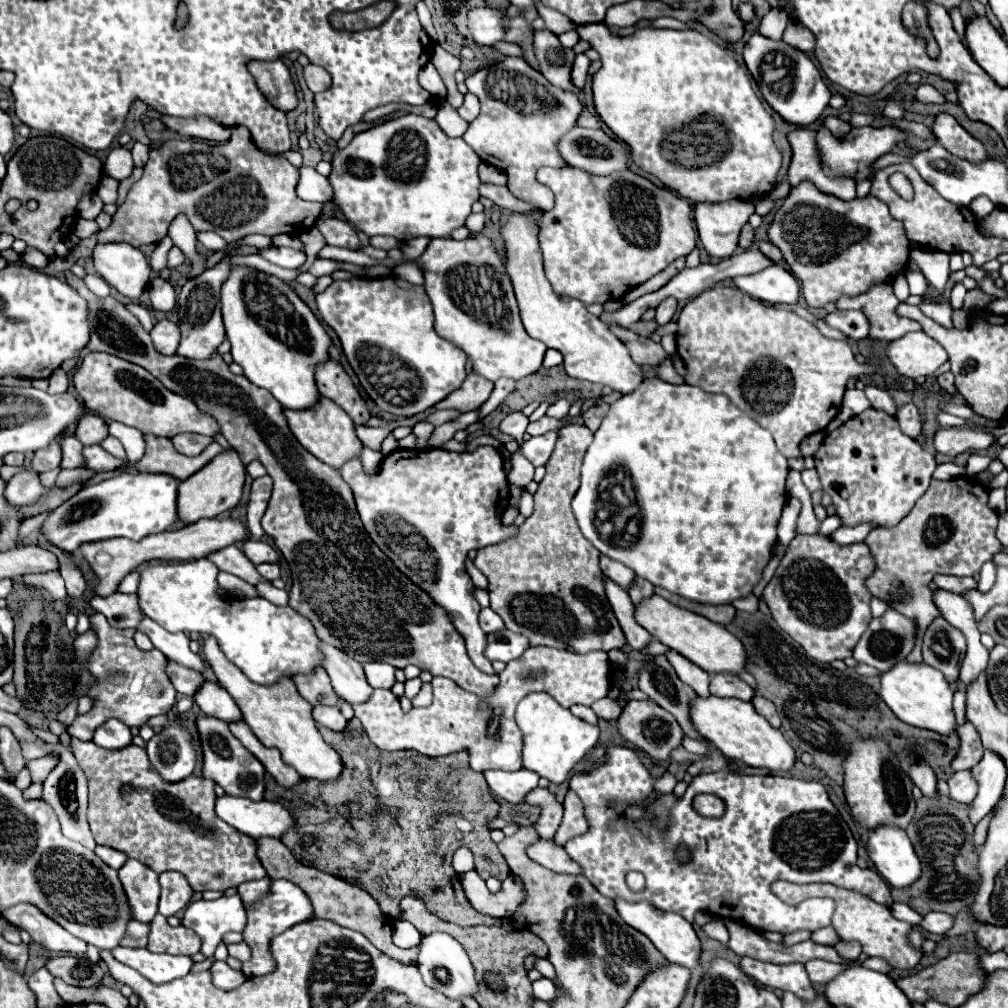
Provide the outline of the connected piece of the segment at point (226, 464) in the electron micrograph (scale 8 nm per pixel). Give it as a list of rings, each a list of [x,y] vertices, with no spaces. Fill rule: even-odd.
[[[234,447],[224,449],[210,463],[206,463],[206,467],[202,467],[200,471],[196,471],[194,475],[190,475],[180,483],[180,489],[178,489],[180,519],[184,523],[194,523],[202,517],[216,517],[228,509],[234,509],[242,497],[244,483],[246,483],[246,465],[240,453]]]

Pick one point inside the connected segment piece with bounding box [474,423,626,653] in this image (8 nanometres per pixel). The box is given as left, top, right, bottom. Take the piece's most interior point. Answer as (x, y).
(546, 583)

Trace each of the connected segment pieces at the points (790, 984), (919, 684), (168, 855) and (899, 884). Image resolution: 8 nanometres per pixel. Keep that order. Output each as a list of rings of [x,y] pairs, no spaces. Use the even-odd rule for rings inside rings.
[[[742,957],[740,969],[756,979],[758,983],[772,987],[772,989],[786,989],[794,995],[798,995],[802,1001],[812,1001],[816,997],[814,987],[806,975],[806,969],[802,963],[788,963],[788,965],[774,965],[774,963],[764,963],[758,959]]]
[[[902,661],[894,665],[888,673],[882,673],[880,681],[882,681],[880,697],[900,721],[912,727],[936,731],[940,735],[950,735],[956,731],[956,715],[952,709],[954,691],[950,689],[944,675],[940,675],[940,671],[936,671],[934,667],[928,667],[926,663],[914,665],[914,663]]]
[[[72,737],[72,753],[88,777],[88,823],[98,845],[108,845],[124,851],[128,857],[138,859],[156,873],[180,871],[182,875],[186,875],[194,891],[226,891],[230,887],[238,887],[244,881],[262,879],[266,875],[256,855],[256,841],[236,831],[216,815],[216,783],[212,783],[212,779],[190,775],[180,783],[164,783],[164,779],[160,779],[160,775],[152,771],[146,749],[134,743],[122,747],[120,751],[108,751],[94,741],[80,741]],[[124,783],[130,783],[134,787],[130,795],[120,795],[120,787]]]
[[[878,827],[868,837],[868,857],[876,871],[894,887],[904,889],[922,875],[922,863],[900,827]]]

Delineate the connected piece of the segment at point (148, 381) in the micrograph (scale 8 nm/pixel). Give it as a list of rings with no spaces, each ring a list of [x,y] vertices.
[[[86,353],[82,363],[74,373],[74,385],[80,399],[88,403],[90,411],[112,421],[136,427],[142,433],[152,433],[156,437],[174,437],[178,433],[200,433],[212,437],[220,427],[216,419],[206,415],[188,397],[168,391],[154,375],[150,375],[140,365],[132,365],[116,355],[108,353]]]

